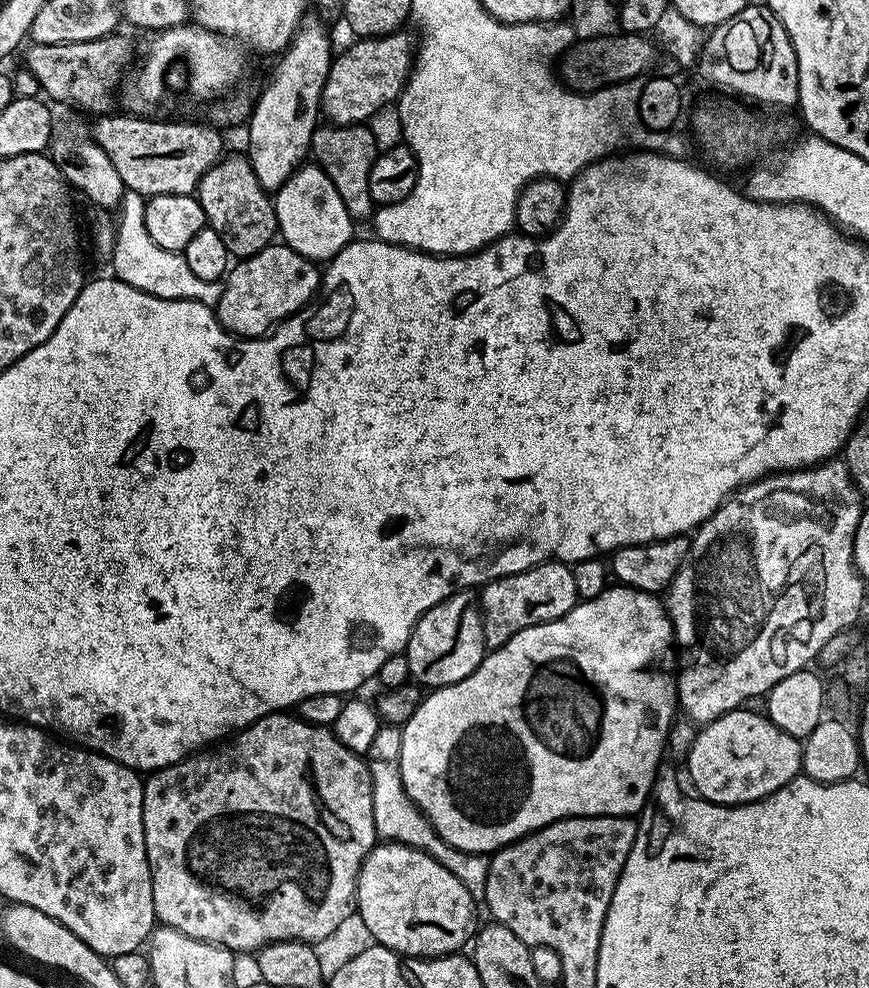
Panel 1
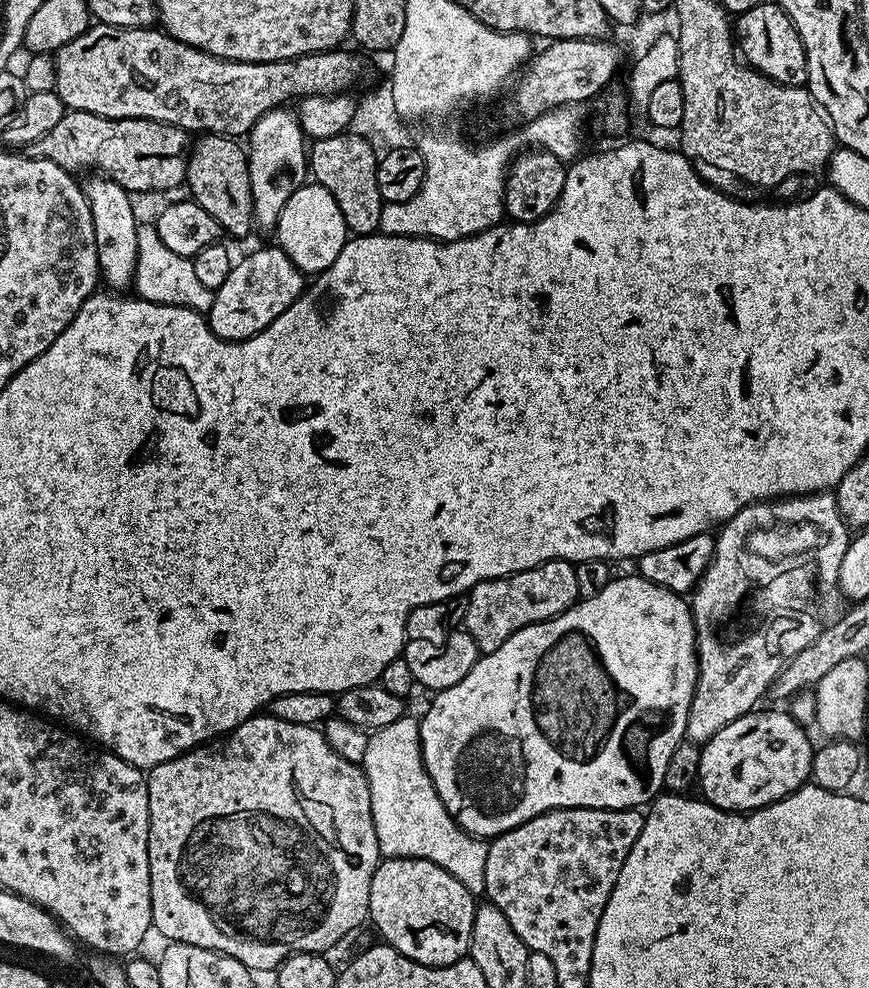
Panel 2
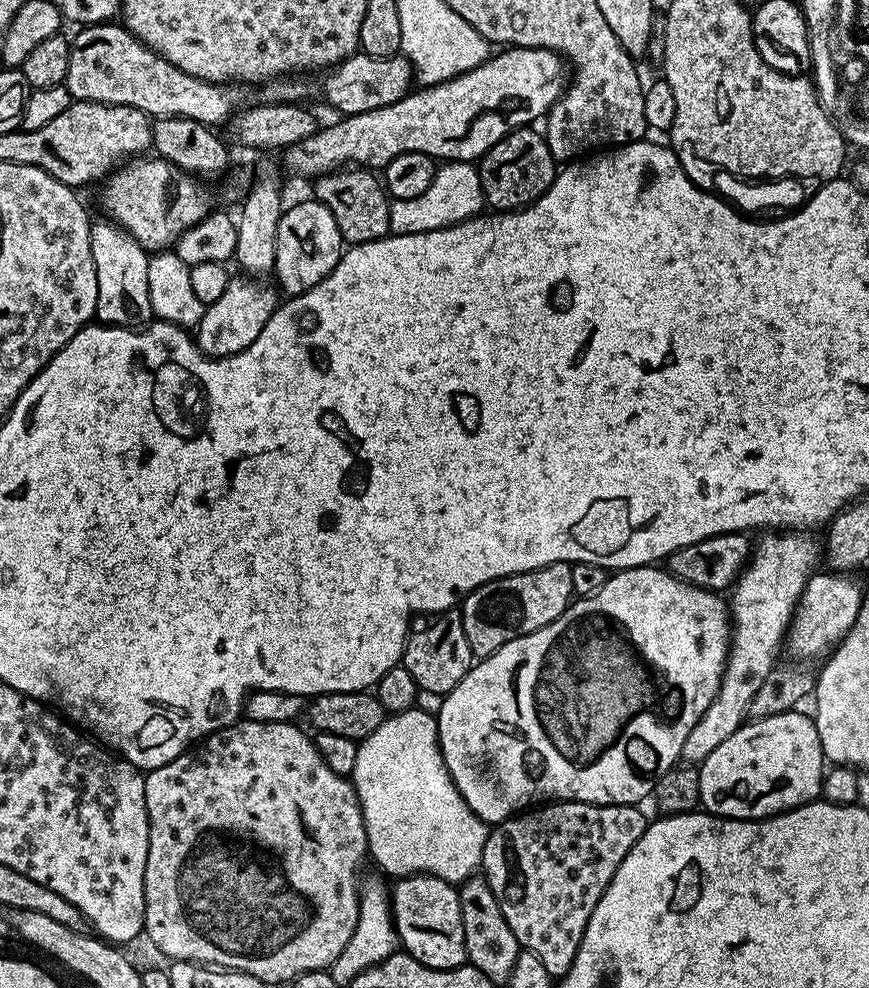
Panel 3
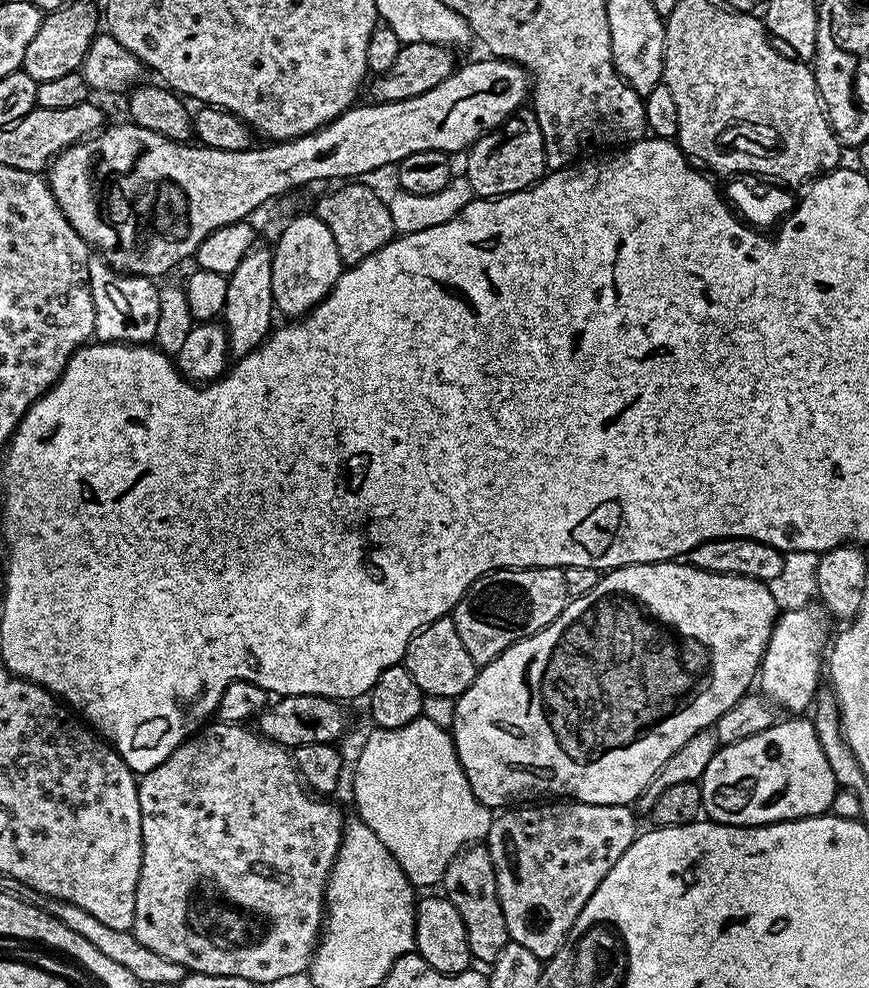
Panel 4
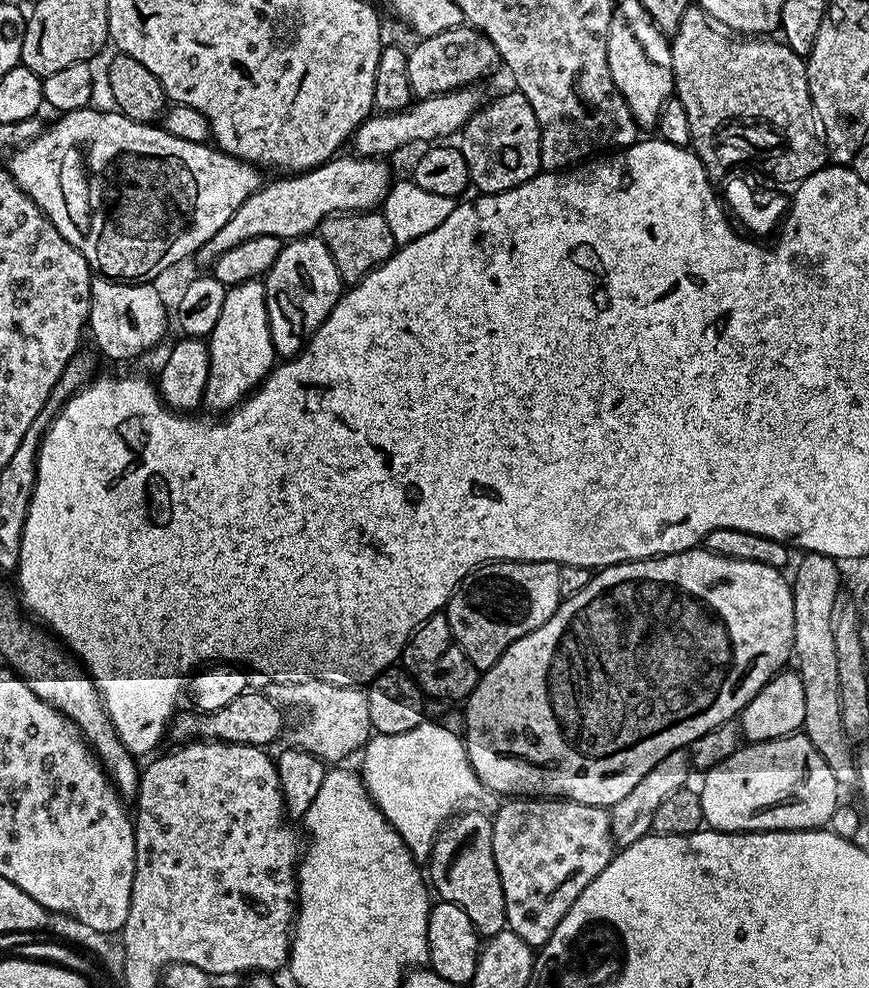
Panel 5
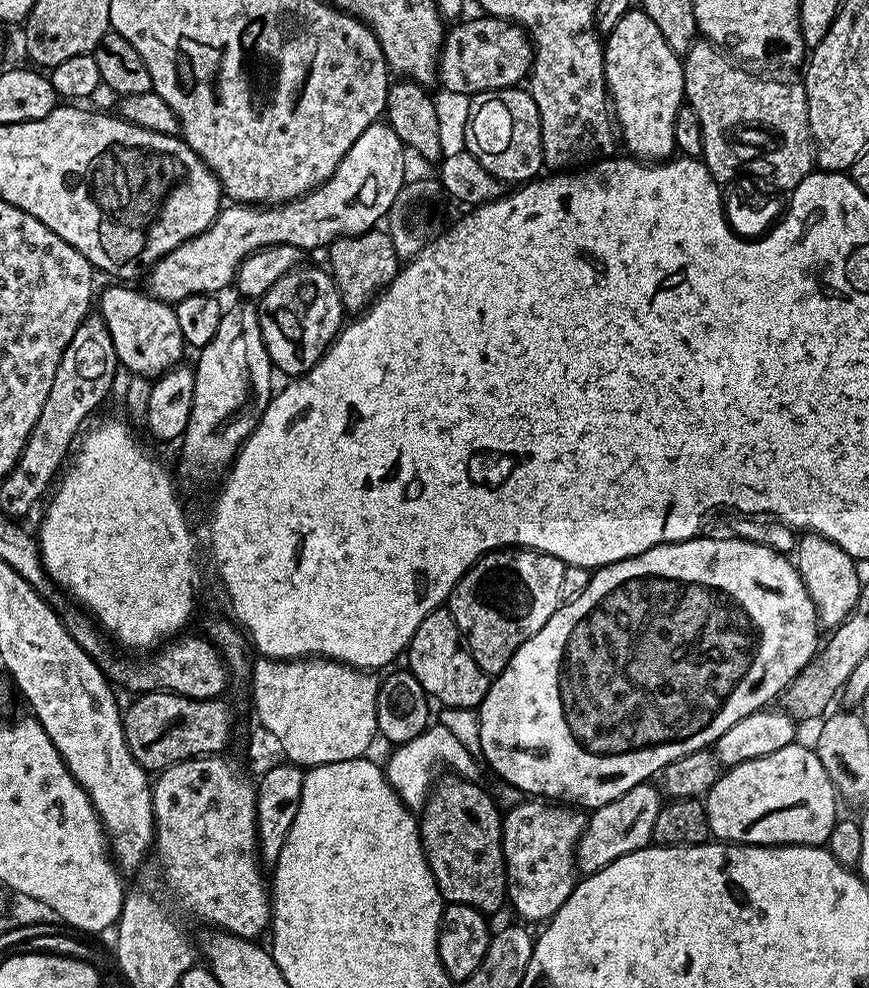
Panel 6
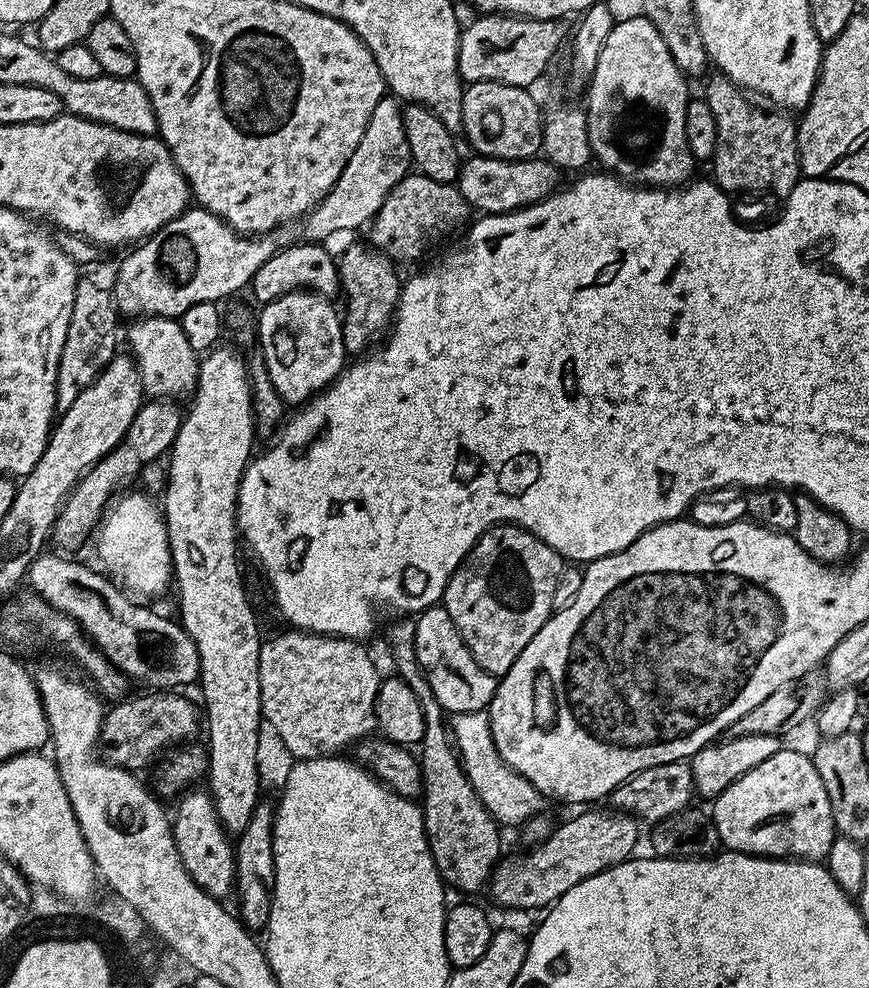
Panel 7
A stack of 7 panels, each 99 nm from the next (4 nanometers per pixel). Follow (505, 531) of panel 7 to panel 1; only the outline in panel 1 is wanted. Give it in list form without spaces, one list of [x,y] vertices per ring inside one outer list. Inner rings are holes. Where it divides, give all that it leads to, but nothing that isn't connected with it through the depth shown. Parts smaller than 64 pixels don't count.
[[[564,562],[535,564],[524,572],[489,580],[479,589],[478,599],[484,643],[489,649],[500,648],[506,642],[510,642],[514,634],[530,626],[562,618],[578,603],[574,590],[574,574],[571,567]]]

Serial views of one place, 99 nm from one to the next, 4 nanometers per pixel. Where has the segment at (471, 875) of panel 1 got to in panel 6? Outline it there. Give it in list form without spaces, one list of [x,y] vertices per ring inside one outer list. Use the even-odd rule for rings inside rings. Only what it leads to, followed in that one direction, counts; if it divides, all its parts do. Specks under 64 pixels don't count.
[[[438,722],[425,728],[422,734],[418,734],[418,738],[395,745],[391,751],[392,757],[389,758],[388,764],[386,763],[386,775],[398,798],[410,810],[423,809],[439,764],[445,764],[448,767],[445,769],[451,770],[457,776],[472,778],[477,775],[475,773],[477,757],[470,750],[466,750],[466,746],[462,746],[462,742],[458,742],[458,738],[454,738],[454,734],[446,730],[446,726]]]

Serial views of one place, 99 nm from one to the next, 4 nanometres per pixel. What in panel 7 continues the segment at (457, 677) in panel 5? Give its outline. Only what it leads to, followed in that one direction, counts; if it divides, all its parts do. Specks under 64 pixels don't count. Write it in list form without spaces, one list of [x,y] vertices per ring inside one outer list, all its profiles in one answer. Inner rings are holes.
[[[443,606],[425,608],[415,617],[416,657],[424,668],[424,676],[434,690],[434,698],[444,707],[445,713],[478,712],[487,709],[496,692],[497,677],[491,676],[472,657],[472,652],[464,645],[459,630],[454,626],[450,614]]]

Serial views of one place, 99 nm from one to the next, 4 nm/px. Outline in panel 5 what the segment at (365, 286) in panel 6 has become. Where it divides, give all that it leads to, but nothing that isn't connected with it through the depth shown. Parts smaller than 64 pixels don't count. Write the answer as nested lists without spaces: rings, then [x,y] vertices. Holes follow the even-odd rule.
[[[380,210],[341,212],[327,216],[320,224],[318,235],[330,250],[330,258],[334,258],[334,266],[341,281],[348,286],[357,284],[378,265],[385,264],[398,247],[394,234],[390,234],[390,226],[386,223],[384,213]]]

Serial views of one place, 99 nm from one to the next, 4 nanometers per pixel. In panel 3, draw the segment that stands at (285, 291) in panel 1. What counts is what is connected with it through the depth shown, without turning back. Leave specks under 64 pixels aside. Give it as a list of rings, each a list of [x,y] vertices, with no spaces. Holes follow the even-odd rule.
[[[256,278],[240,279],[244,280],[229,279],[222,298],[207,305],[200,324],[194,329],[195,342],[205,356],[233,356],[250,346],[250,342],[254,342],[258,334],[262,334],[266,322],[278,307],[275,290],[264,284],[268,282],[261,282]]]

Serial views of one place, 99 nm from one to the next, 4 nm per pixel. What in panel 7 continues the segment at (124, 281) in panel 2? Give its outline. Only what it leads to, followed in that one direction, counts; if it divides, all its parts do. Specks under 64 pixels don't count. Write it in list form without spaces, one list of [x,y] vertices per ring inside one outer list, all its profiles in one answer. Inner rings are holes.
[[[145,316],[128,328],[130,355],[140,375],[143,391],[152,398],[191,397],[196,391],[196,379],[200,373],[201,357],[190,346],[179,319],[170,316]]]

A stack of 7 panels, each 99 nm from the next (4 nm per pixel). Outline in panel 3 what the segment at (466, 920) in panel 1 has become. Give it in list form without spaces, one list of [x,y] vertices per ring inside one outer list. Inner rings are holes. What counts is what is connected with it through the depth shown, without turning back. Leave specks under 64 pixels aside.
[[[406,876],[391,885],[390,903],[392,920],[396,923],[396,939],[408,955],[431,968],[458,968],[467,961],[457,885],[447,884],[437,876]]]

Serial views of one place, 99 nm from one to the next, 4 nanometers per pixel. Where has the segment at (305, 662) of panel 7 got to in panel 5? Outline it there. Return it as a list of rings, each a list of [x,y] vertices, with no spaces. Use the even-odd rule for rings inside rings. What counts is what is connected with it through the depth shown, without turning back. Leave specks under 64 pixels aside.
[[[304,680],[301,683],[290,685],[286,682],[274,682],[267,689],[267,696],[285,711],[294,712],[298,718],[290,718],[286,738],[293,747],[306,750],[326,764],[338,764],[347,760],[354,752],[359,753],[372,736],[372,723],[369,720],[368,693],[359,687],[334,687],[321,680]]]

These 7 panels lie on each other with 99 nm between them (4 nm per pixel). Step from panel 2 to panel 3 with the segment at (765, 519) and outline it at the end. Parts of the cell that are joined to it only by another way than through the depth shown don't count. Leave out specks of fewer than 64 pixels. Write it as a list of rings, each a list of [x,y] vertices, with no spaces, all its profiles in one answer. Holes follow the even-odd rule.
[[[768,530],[761,536],[764,537],[757,544],[755,541],[746,567],[737,575],[730,589],[732,635],[720,689],[714,702],[706,706],[706,714],[694,722],[694,730],[690,730],[680,751],[681,757],[692,766],[703,764],[718,746],[722,746],[722,742],[726,742],[726,738],[730,738],[730,734],[734,734],[734,730],[745,723],[748,706],[754,694],[758,694],[758,686],[762,686],[766,674],[770,674],[777,663],[776,654],[779,650],[781,652],[785,643],[796,603],[800,601],[808,577],[817,567],[816,559],[822,556],[821,545],[819,548],[808,537],[811,535],[800,530]]]

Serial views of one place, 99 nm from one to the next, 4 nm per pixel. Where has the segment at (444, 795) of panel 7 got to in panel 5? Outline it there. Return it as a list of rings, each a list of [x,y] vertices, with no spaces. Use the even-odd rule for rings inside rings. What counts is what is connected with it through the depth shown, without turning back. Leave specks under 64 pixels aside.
[[[464,810],[453,816],[436,835],[432,852],[426,861],[426,876],[435,895],[437,892],[440,900],[462,906],[481,938],[503,932],[508,926],[502,878],[494,862],[492,816],[484,812],[487,811]]]

